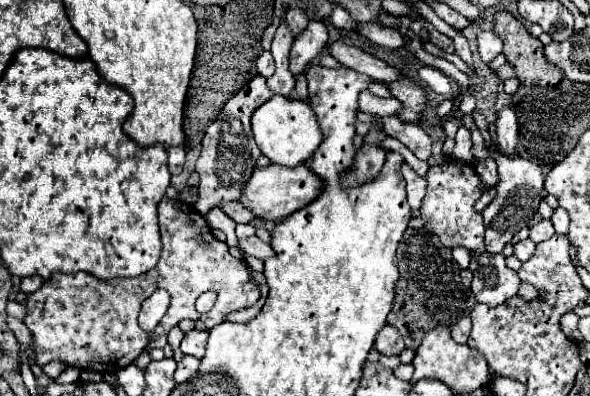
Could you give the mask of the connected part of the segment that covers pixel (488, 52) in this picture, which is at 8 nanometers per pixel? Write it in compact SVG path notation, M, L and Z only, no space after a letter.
M483 31L483 33L479 33L477 43L479 43L481 59L483 59L485 63L489 63L493 57L497 57L497 55L501 53L501 49L503 49L501 39L499 39L493 31Z

